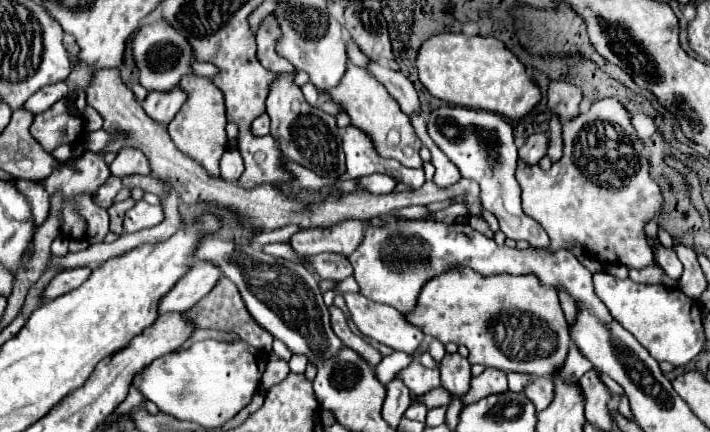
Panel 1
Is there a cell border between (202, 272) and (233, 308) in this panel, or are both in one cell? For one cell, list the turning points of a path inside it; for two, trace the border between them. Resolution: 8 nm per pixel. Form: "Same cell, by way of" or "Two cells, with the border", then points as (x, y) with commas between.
Two cells, with the border (184, 314), (186, 310), (189, 310), (194, 304), (205, 298), (210, 293), (210, 290), (215, 288), (216, 282), (223, 277)

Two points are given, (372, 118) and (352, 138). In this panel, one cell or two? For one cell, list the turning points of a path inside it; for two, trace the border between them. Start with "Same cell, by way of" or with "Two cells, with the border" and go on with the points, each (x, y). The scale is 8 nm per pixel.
Two cells, with the border (351, 123), (368, 134), (374, 141), (376, 150), (384, 158), (397, 160), (406, 168), (422, 169)

